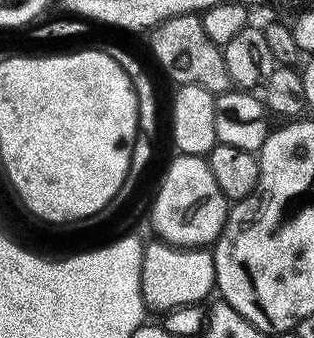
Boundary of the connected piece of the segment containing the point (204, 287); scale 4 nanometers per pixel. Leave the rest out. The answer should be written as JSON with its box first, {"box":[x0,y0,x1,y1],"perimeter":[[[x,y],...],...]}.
{"box":[142,240,216,312],"perimeter":[[[163,240],[148,242],[142,256],[142,296],[149,311],[167,312],[186,304],[200,304],[208,293],[216,290],[216,273],[212,250],[171,246]]]}

